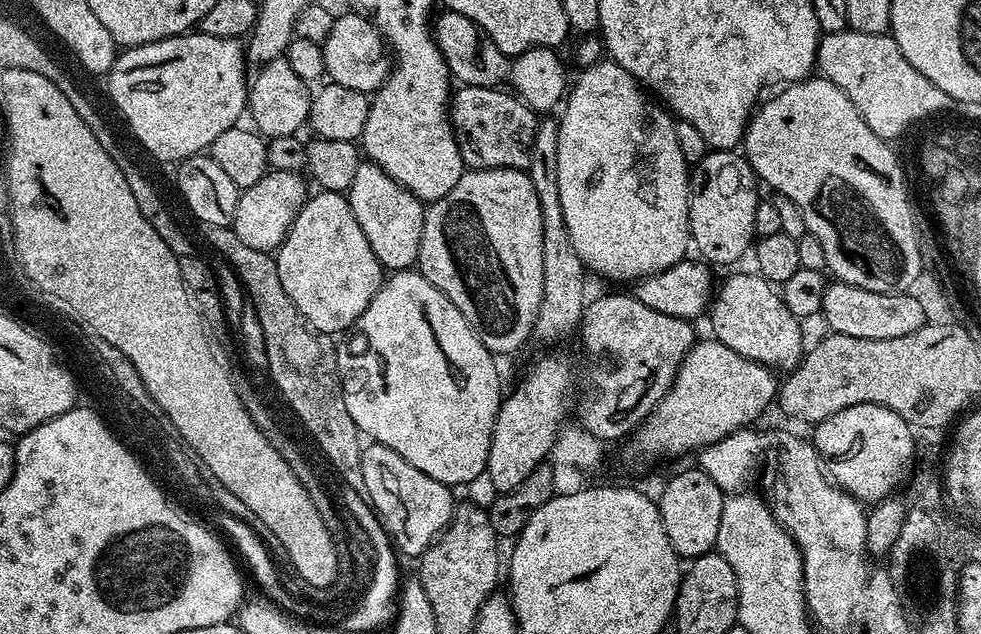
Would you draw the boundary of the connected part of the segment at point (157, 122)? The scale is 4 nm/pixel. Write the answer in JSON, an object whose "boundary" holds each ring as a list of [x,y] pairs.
{"boundary":[[[193,30],[182,36],[171,36],[153,44],[139,44],[136,48],[121,51],[106,77],[106,91],[112,95],[111,103],[128,114],[153,161],[179,162],[211,149],[214,138],[237,127],[239,120],[236,119],[245,115],[250,76],[244,73],[244,64],[246,52],[239,39],[214,38]]]}

